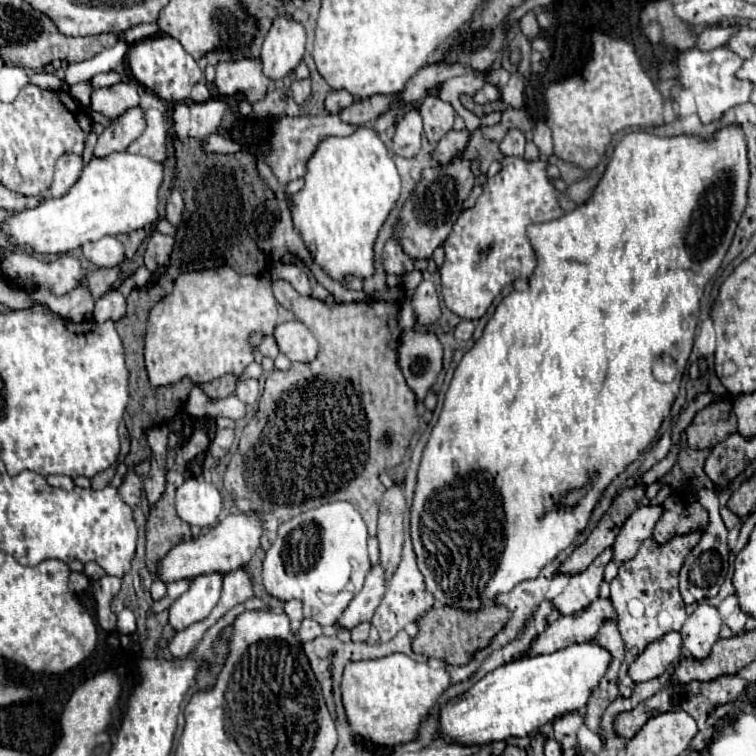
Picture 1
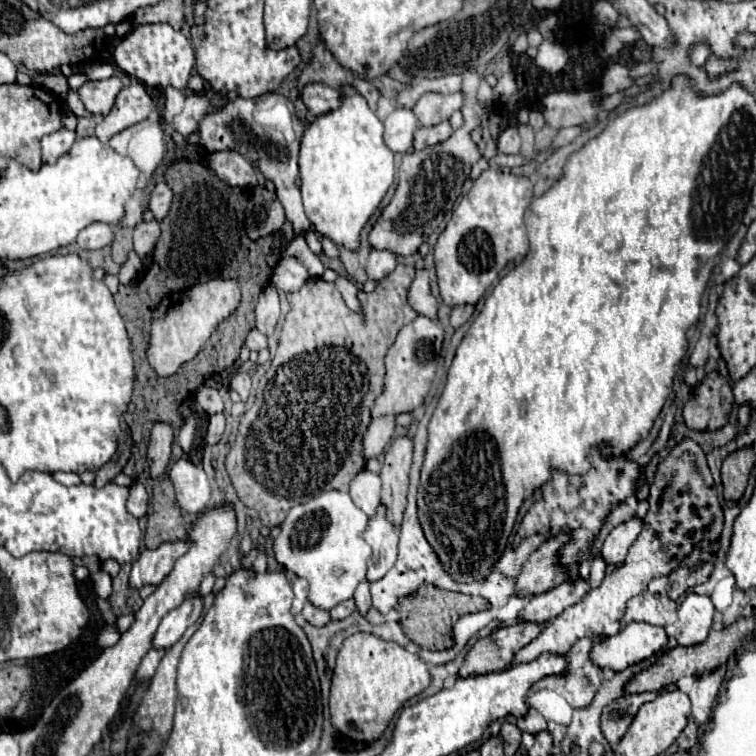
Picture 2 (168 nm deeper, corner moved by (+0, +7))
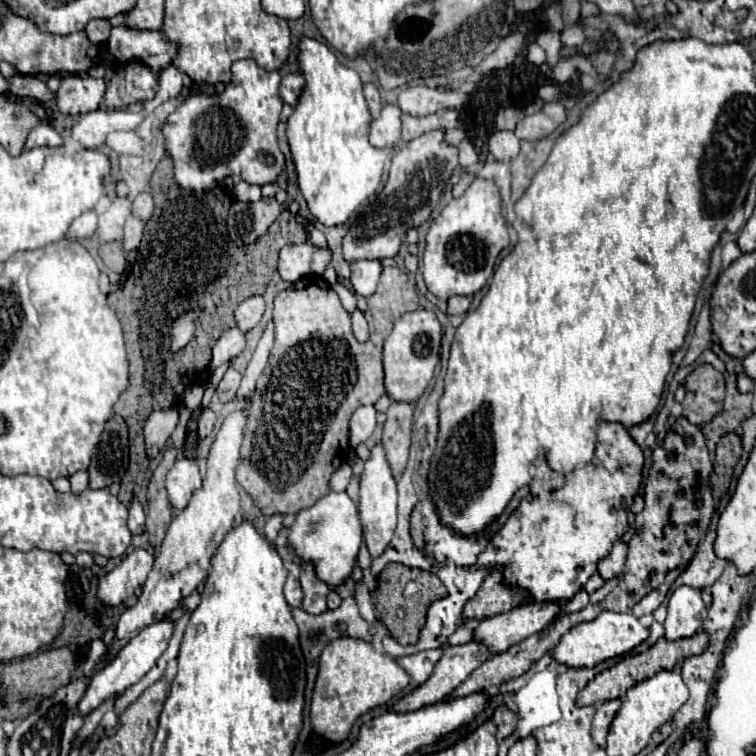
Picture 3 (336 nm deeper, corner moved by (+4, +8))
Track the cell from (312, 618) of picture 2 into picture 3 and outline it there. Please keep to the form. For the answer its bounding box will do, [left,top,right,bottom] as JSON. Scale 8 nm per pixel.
[300,564,330,614]

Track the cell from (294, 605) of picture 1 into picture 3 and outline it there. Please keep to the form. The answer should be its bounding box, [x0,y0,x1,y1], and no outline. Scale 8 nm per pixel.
[284,564,302,608]

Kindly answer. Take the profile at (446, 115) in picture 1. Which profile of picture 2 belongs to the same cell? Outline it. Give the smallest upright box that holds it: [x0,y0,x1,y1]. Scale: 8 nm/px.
[412,91,464,127]

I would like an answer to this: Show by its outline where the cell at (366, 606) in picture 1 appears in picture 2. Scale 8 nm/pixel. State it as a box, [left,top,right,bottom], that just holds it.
[364,503,398,583]

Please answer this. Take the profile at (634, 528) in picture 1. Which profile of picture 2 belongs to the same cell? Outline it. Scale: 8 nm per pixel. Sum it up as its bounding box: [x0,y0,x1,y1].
[600,517,642,565]

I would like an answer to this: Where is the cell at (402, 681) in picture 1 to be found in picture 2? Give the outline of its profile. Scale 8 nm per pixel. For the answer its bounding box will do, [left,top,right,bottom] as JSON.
[328,633,428,743]

